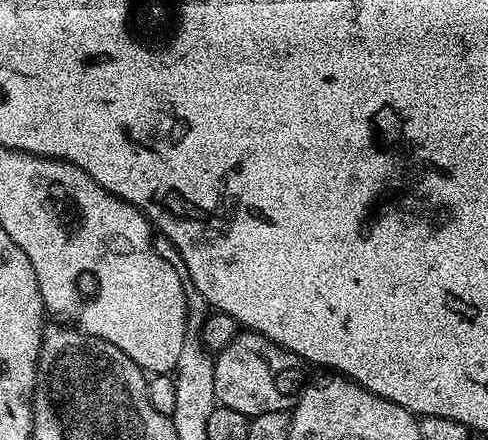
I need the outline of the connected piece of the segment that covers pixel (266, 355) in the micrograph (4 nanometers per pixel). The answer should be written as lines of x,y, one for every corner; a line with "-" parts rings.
237,332
232,342
215,354
214,360
217,402
230,407
230,411
242,411
250,419
266,415
266,411
291,411
306,384
300,358
260,333

